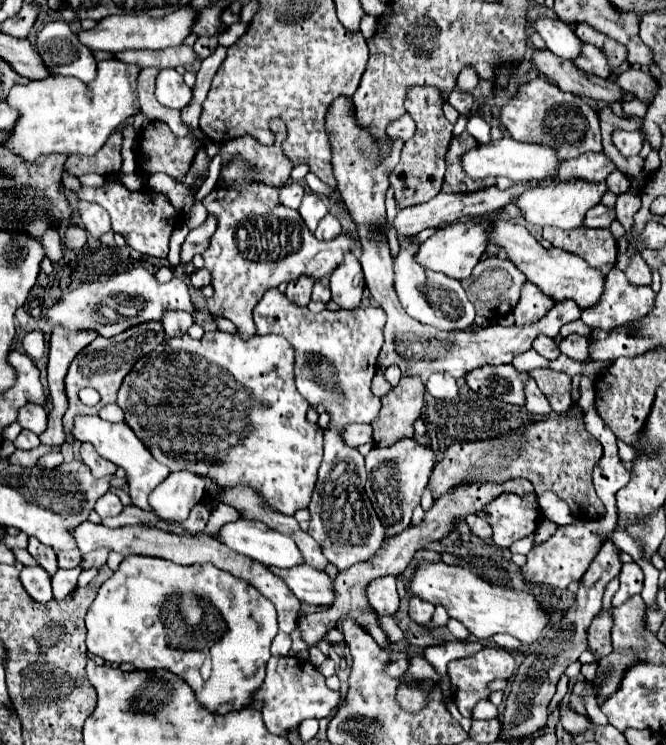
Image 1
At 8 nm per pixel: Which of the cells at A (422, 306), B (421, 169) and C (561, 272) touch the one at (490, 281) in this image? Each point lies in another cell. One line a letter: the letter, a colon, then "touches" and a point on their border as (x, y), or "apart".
A: touches (467, 296)
B: apart
C: touches (518, 268)

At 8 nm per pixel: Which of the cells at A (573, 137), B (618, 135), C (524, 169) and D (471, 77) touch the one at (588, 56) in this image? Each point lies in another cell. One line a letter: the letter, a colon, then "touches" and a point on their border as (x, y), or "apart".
A: apart
B: apart
C: apart
D: apart

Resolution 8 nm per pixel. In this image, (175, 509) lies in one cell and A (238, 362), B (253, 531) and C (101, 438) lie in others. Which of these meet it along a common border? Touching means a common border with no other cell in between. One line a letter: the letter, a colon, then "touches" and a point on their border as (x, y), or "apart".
A: touches (188, 471)
B: apart
C: touches (153, 489)

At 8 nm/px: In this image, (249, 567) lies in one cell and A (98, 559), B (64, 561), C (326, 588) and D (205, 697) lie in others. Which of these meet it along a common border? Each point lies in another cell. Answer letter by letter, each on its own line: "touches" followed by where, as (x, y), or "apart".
A: touches (97, 549)
B: touches (80, 551)
C: touches (291, 591)
D: touches (217, 568)

